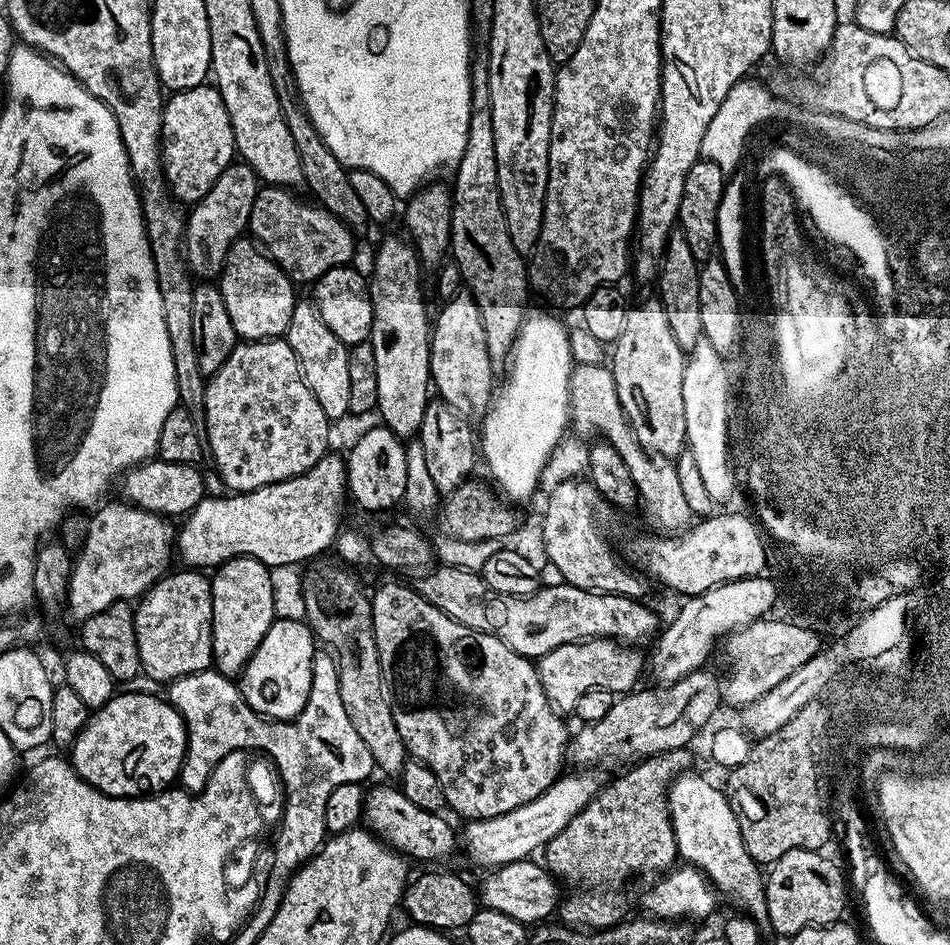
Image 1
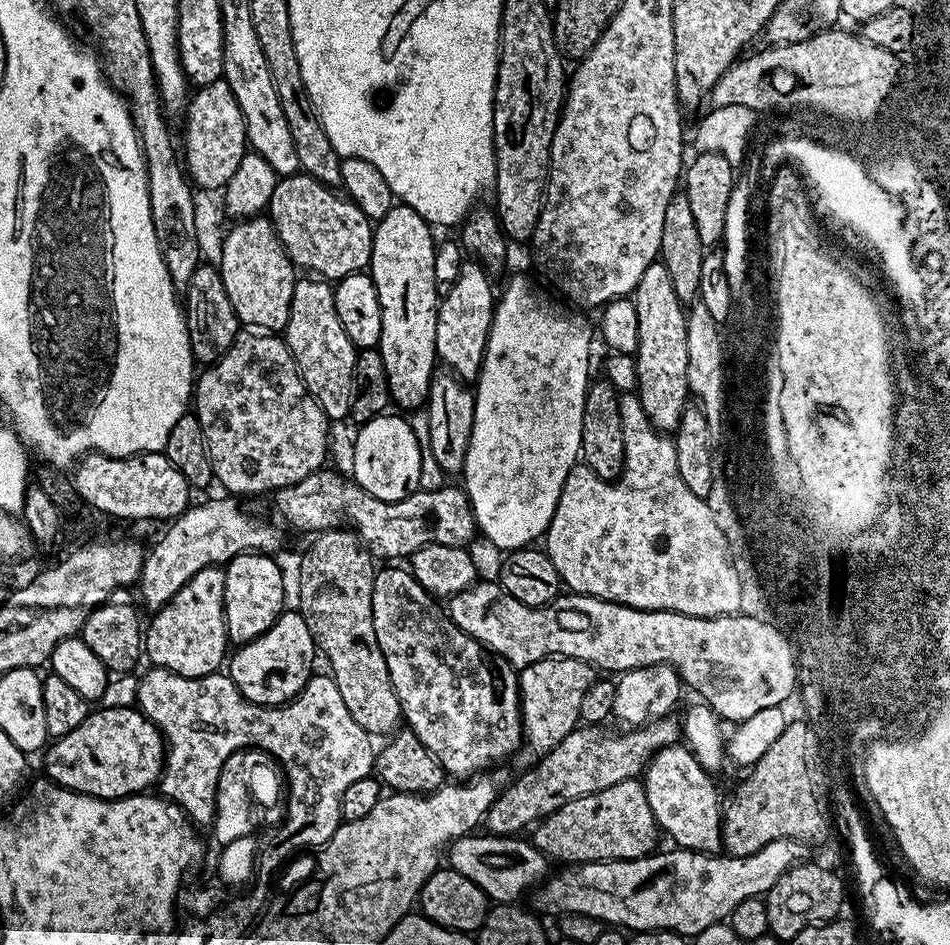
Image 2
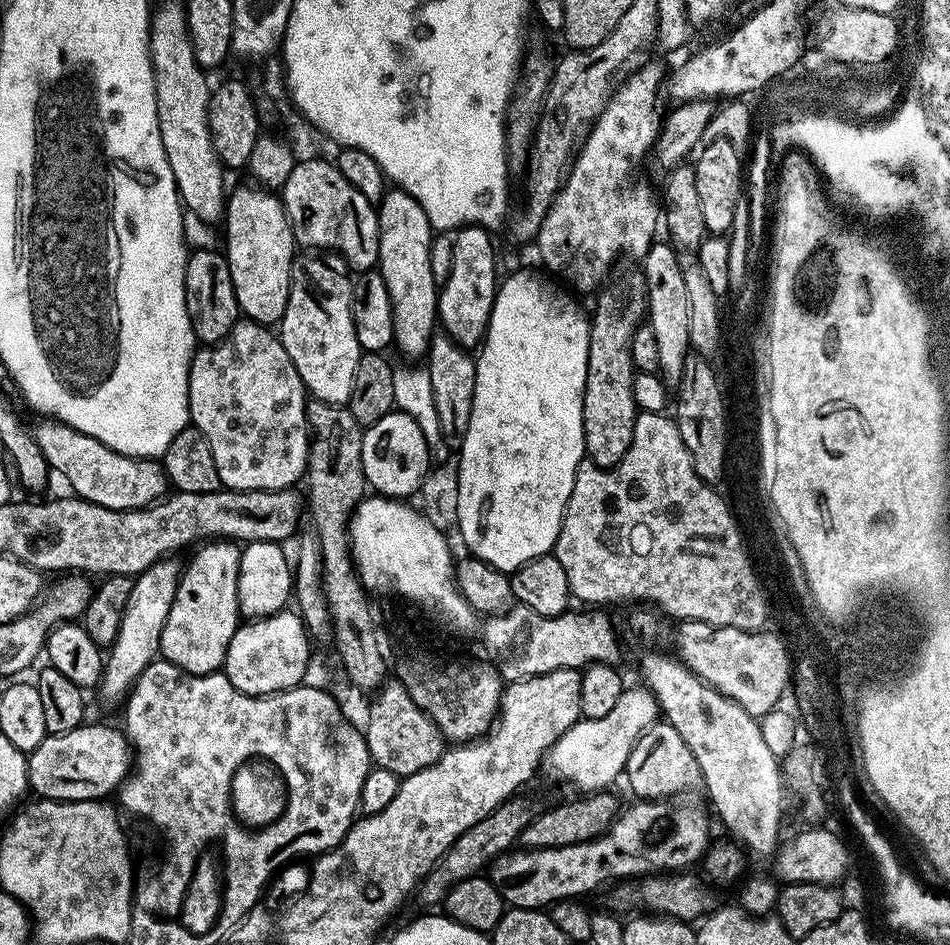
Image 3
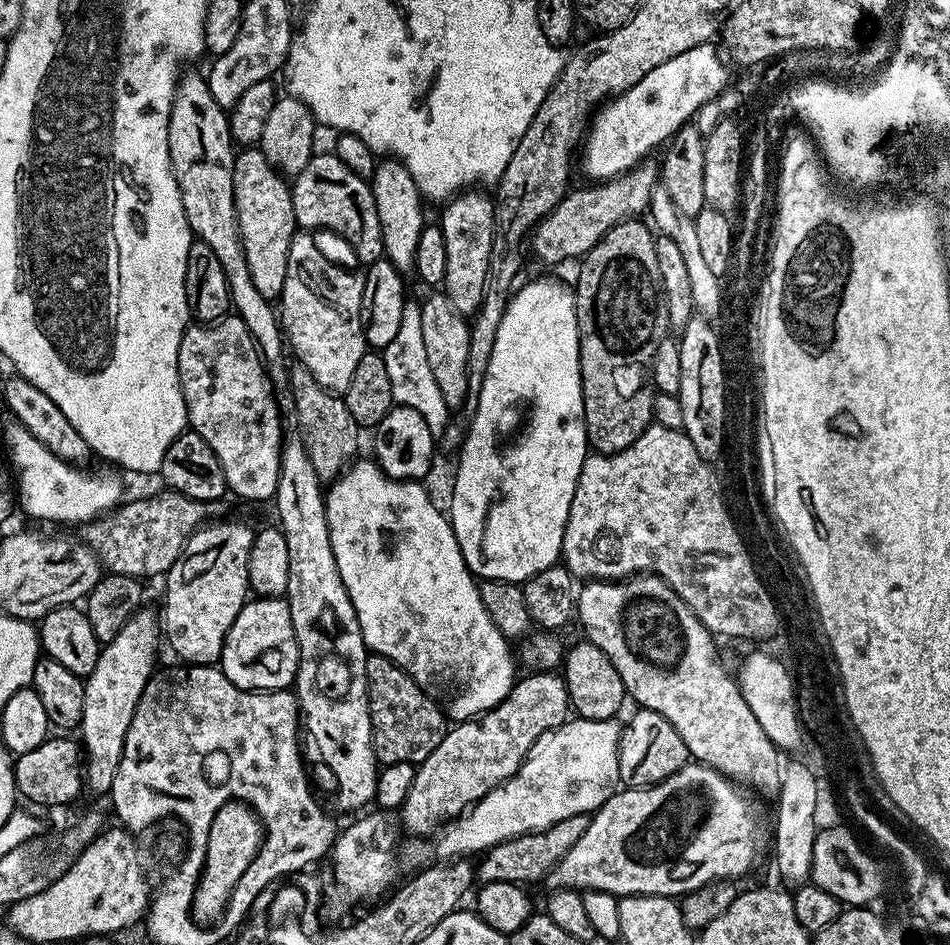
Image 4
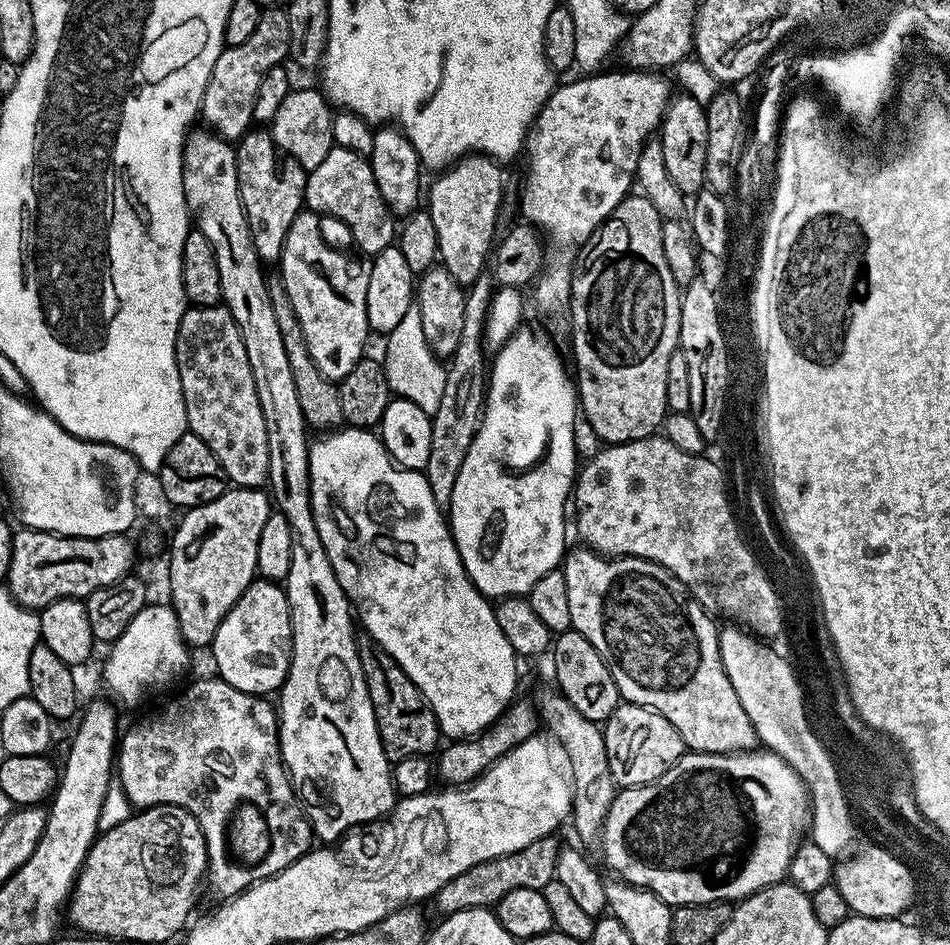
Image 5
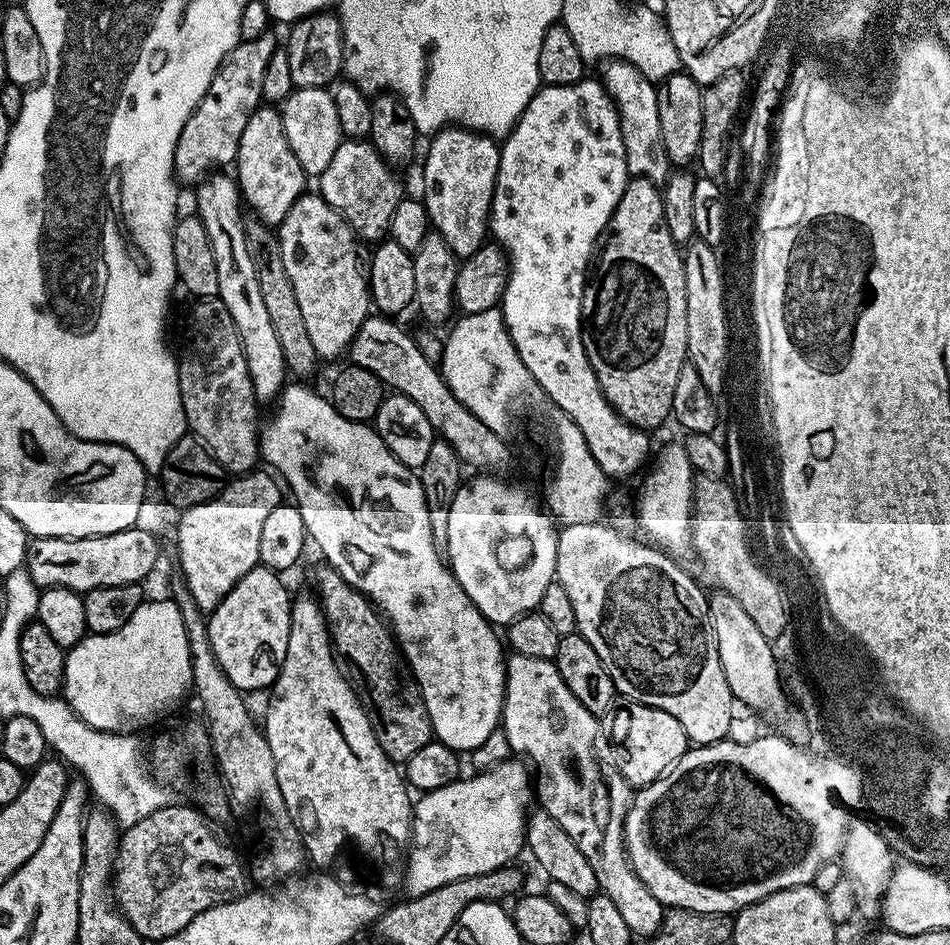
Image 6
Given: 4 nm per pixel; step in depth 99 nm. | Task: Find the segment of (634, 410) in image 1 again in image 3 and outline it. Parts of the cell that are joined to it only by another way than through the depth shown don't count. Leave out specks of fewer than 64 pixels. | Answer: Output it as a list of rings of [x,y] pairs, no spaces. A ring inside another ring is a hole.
[[[654,242],[642,258],[642,271],[648,291],[646,322],[654,330],[658,342],[659,375],[668,386],[679,385],[684,369],[684,359],[690,354],[690,299],[686,294],[686,283],[677,249],[671,243]]]

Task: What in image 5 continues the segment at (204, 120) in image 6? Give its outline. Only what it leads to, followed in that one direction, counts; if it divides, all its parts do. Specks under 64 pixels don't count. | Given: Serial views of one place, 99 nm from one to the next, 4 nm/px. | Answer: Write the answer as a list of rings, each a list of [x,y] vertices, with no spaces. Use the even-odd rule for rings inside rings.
[[[283,7],[268,8],[261,11],[254,34],[242,42],[242,46],[225,47],[220,53],[214,70],[210,70],[210,82],[206,82],[204,97],[200,103],[199,115],[209,129],[221,140],[235,142],[253,127],[254,102],[262,78],[271,68],[279,68],[288,60],[290,46],[290,18]]]

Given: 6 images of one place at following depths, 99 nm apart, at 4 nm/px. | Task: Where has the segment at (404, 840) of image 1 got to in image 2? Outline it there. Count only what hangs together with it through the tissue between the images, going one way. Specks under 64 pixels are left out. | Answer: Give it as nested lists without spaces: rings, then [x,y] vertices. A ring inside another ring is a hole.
[[[480,834],[457,836],[446,849],[446,864],[458,874],[462,874],[462,878],[470,878],[470,882],[474,882],[474,886],[478,886],[478,890],[482,890],[488,896],[489,901],[496,904],[510,904],[519,901],[519,896],[526,895],[528,891],[529,895],[549,875],[550,861],[548,857],[540,853],[527,839],[491,834],[476,835]]]

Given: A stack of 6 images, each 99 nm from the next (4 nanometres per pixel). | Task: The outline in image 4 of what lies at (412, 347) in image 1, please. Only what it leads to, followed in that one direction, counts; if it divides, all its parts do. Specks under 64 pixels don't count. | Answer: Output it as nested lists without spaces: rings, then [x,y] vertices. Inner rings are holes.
[[[381,159],[370,183],[374,194],[374,210],[378,210],[378,226],[382,226],[384,256],[402,274],[411,273],[414,269],[414,250],[418,250],[418,238],[426,223],[425,201],[414,178],[410,178],[410,170],[406,170],[403,160]]]

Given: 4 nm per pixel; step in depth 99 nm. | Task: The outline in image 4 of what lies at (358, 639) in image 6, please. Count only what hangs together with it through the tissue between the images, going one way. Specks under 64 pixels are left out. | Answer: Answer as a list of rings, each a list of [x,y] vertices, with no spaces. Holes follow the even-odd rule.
[[[369,655],[366,678],[372,749],[376,751],[377,761],[381,765],[410,762],[418,766],[430,758],[450,727],[443,707],[423,688],[419,688],[410,674],[406,674],[395,662],[384,656]]]

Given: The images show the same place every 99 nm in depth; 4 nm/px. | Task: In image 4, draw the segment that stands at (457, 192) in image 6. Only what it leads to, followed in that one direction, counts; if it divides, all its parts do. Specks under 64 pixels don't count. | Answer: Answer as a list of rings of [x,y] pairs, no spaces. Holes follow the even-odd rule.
[[[468,190],[457,195],[443,205],[444,213],[438,217],[442,238],[446,238],[446,278],[442,288],[457,310],[465,314],[475,313],[484,303],[484,288],[494,257],[492,243],[498,234],[493,197],[480,192],[483,191]]]

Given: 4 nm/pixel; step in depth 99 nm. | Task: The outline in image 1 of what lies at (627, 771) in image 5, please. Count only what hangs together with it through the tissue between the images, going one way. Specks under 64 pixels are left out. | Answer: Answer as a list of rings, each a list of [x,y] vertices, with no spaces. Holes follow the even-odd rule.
[[[681,774],[668,789],[668,812],[672,816],[672,829],[676,851],[685,865],[699,868],[721,897],[733,904],[733,909],[748,916],[761,929],[769,927],[766,910],[765,877],[761,865],[750,858],[746,842],[742,842],[740,817],[727,795],[720,792],[704,776]]]

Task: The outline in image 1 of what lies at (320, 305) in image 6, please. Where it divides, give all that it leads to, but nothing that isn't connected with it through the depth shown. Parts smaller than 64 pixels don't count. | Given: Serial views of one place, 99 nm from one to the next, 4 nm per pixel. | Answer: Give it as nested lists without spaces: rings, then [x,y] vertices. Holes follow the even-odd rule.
[[[297,299],[294,314],[290,314],[286,339],[298,358],[300,373],[304,375],[306,386],[310,386],[310,394],[314,394],[314,398],[318,398],[318,406],[322,406],[322,414],[326,414],[329,422],[347,417],[350,406],[350,377],[346,362],[349,345],[343,344],[334,330],[322,322],[311,299]]]

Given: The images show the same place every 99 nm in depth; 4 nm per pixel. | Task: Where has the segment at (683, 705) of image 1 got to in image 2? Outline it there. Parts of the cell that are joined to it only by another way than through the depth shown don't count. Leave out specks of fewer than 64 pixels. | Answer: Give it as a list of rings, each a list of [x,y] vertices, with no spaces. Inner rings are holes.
[[[672,716],[639,725],[624,734],[600,735],[597,725],[577,726],[562,742],[535,761],[532,772],[524,772],[508,789],[501,791],[488,808],[487,831],[493,836],[512,836],[531,829],[558,806],[586,794],[597,793],[618,782],[637,779],[660,750],[673,747],[682,736],[681,723]]]

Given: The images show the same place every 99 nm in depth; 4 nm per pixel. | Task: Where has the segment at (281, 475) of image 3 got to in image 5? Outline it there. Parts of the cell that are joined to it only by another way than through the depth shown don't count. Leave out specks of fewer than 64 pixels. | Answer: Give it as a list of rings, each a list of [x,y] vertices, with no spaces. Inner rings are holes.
[[[223,303],[205,308],[185,307],[176,335],[176,365],[186,402],[188,431],[210,446],[214,458],[218,458],[222,470],[235,487],[264,488],[270,470],[266,418],[262,418],[262,404],[258,402],[258,390],[254,390],[254,374],[250,374],[250,360],[246,358],[246,342],[242,342],[242,330],[238,330],[234,314],[230,314]]]

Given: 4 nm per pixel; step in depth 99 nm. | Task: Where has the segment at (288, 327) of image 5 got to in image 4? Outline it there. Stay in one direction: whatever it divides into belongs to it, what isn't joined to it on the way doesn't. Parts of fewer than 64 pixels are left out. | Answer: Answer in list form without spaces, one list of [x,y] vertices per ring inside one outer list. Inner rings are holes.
[[[299,362],[291,365],[286,381],[287,387],[292,387],[292,404],[296,407],[296,422],[300,426],[298,435],[304,444],[306,454],[314,470],[322,482],[331,482],[357,459],[356,451],[360,448],[362,429],[354,422],[350,410],[346,410],[343,395],[323,388]]]

